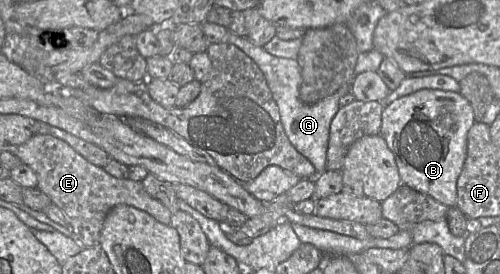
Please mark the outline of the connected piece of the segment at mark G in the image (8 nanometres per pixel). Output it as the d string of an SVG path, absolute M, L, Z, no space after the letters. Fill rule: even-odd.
M228 31L228 42L245 52L258 65L276 101L281 122L291 144L314 165L317 173L326 170L327 149L331 121L340 109L340 98L351 91L350 84L344 84L336 93L313 105L304 104L299 95L301 84L300 67L296 59L282 58L268 53L263 47L254 45L247 37Z

